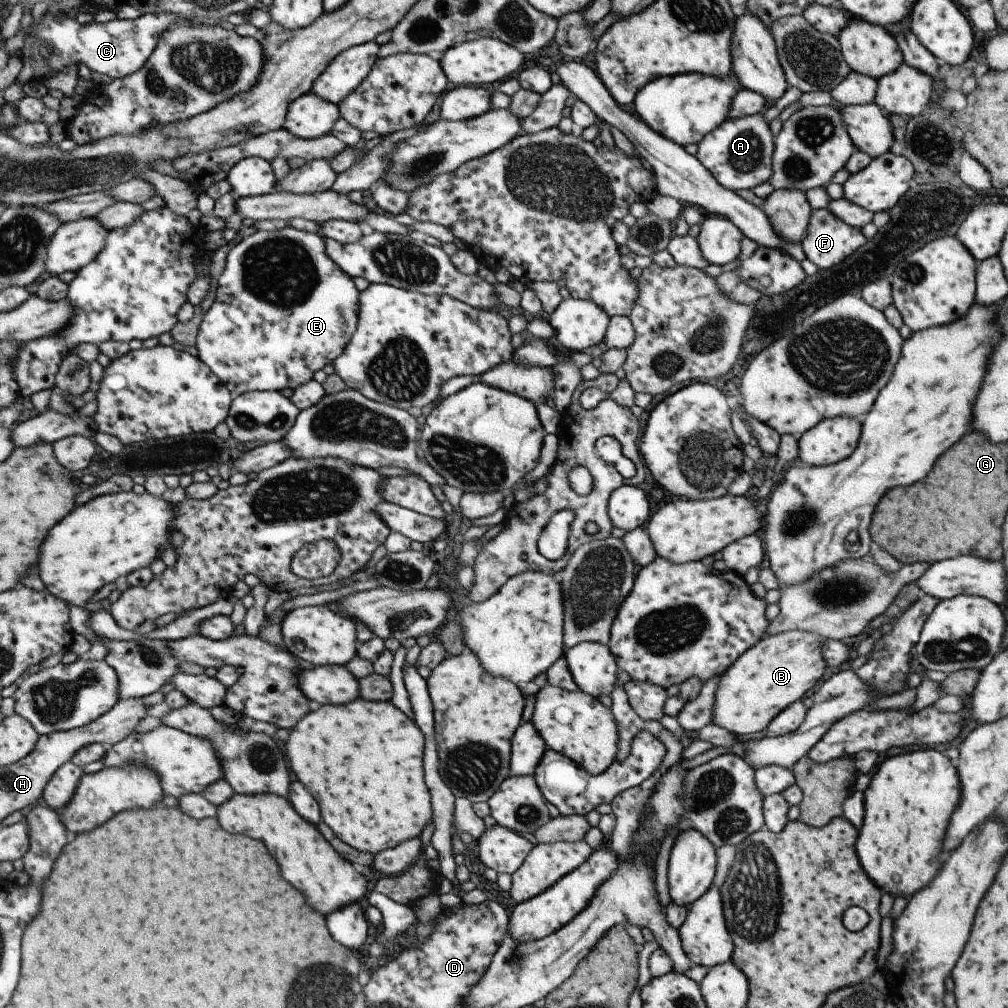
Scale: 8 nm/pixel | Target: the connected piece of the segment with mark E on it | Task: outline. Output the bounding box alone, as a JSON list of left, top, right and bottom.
[198,224,358,398]

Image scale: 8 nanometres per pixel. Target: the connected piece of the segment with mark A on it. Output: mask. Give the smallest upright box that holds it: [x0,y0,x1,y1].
[695,114,774,191]

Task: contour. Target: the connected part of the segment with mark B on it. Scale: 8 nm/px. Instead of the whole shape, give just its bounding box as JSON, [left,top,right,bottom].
[711,630,826,736]

